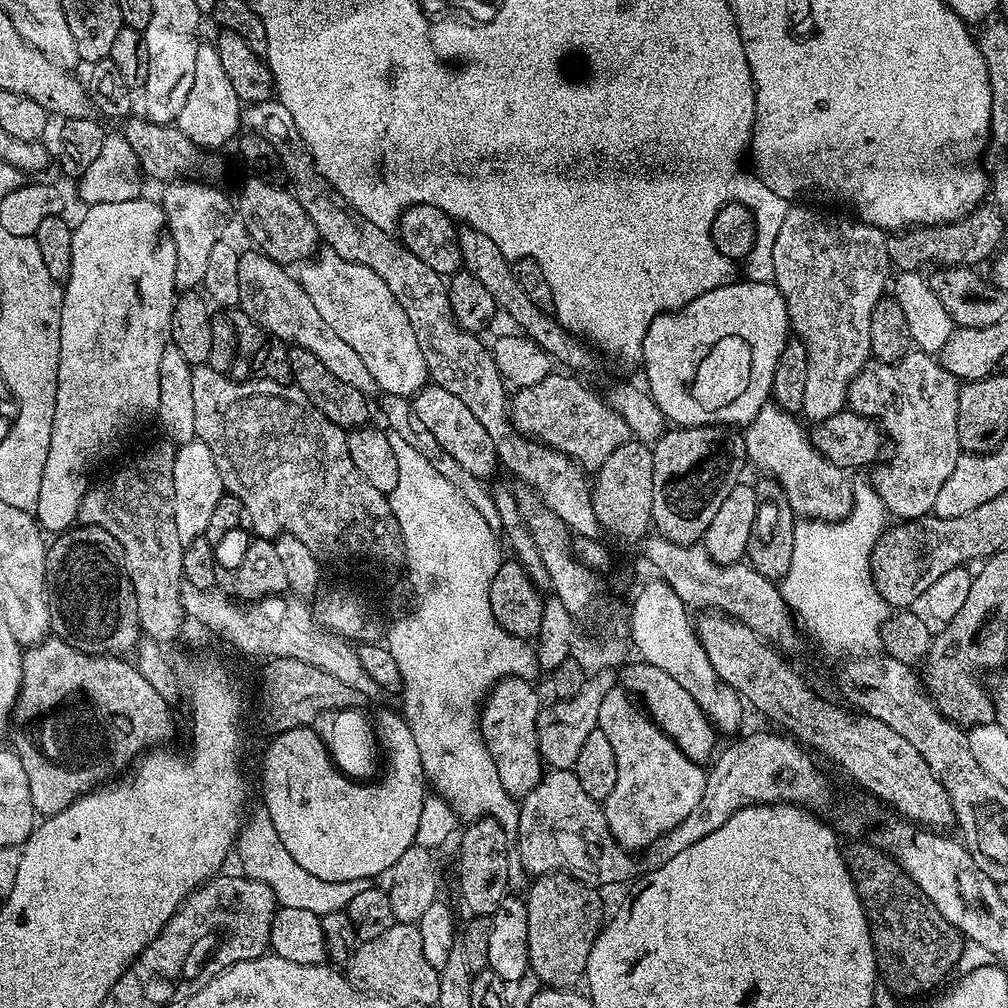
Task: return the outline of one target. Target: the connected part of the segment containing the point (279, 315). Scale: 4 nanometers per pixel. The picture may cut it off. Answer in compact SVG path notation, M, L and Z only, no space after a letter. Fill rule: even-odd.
M249 248L248 251L239 253L238 280L239 280L239 309L248 316L246 317L251 323L255 324L261 331L266 330L267 335L273 339L283 341L291 347L298 347L309 350L319 361L322 362L332 373L336 375L339 381L345 382L347 385L354 386L359 392L367 396L377 393L376 383L373 375L367 369L362 358L355 353L354 348L342 341L338 334L335 333L326 320L322 318L318 310L315 309L314 303L310 296L306 294L304 287L300 284L297 277L292 277L283 265L277 263L276 260L269 258L263 252L256 248Z

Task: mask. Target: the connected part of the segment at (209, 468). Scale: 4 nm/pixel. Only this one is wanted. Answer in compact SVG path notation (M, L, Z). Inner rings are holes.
M195 439L176 448L176 457L172 460L172 513L174 526L178 526L178 538L185 546L203 537L210 526L210 514L214 514L214 506L218 506L225 492L218 466L214 466L214 456L206 442Z

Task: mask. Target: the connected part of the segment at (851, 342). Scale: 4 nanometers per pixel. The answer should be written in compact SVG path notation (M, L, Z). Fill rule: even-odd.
M802 206L785 211L782 218L782 230L778 230L778 238L774 238L774 283L788 307L788 323L795 339L806 346L808 365L803 415L825 420L845 411L846 380L840 377L844 355L867 337L871 310L885 295L884 283L890 280L886 236L881 229L861 224L855 218L836 220Z

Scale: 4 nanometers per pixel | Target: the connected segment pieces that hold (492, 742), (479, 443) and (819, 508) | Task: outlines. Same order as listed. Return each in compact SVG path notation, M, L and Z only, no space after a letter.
M505 678L491 691L498 694L500 714L498 720L492 720L492 724L488 726L484 744L494 758L494 766L498 770L502 786L513 798L524 797L540 781L542 775L542 757L536 738L536 716L540 713L542 699L540 700L532 686L527 680Z
M429 383L416 393L411 406L435 447L441 448L450 458L454 458L455 462L474 478L483 482L490 481L491 476L498 471L494 442L482 422L459 399L454 398L447 390L440 389L438 385Z
M775 402L764 404L743 429L744 452L754 467L761 468L780 483L784 491L783 503L797 517L835 522L841 519L840 508L848 510L853 507L854 484L848 481L849 473L845 469L832 464L813 448L811 439L800 429L796 419L793 413L783 412Z

